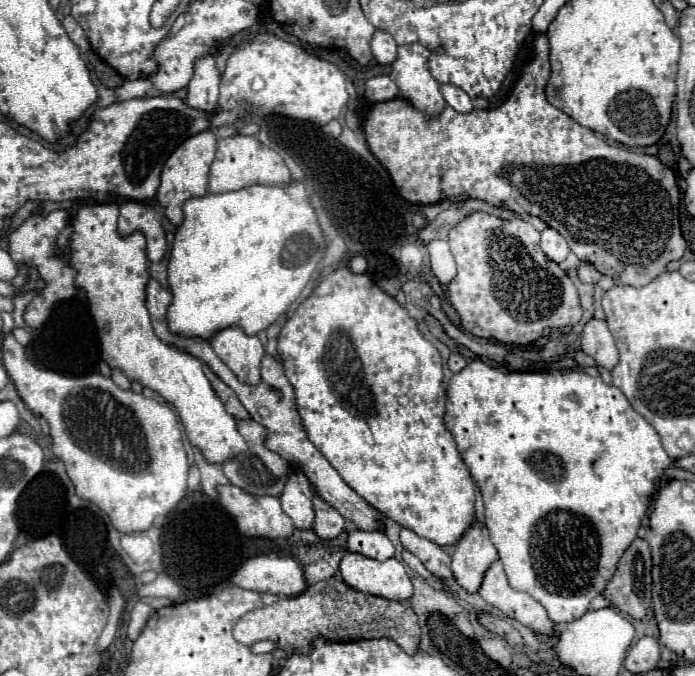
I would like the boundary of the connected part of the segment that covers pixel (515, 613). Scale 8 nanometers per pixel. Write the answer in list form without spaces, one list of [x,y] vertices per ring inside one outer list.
[[[496,560],[484,576],[480,596],[508,618],[518,620],[522,626],[530,628],[534,634],[554,634],[554,622],[548,618],[546,608],[536,602],[530,594],[510,588],[502,562]]]

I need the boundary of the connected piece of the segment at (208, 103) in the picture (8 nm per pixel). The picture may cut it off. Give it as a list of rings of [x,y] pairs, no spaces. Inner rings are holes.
[[[208,54],[198,58],[194,62],[194,76],[188,84],[188,96],[186,96],[188,106],[212,112],[218,102],[218,84],[220,84],[220,72],[216,68],[214,56]]]

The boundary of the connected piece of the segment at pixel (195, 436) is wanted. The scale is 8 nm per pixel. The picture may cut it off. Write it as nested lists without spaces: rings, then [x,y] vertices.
[[[114,202],[84,206],[78,210],[76,218],[72,220],[74,232],[72,232],[72,240],[70,240],[70,264],[78,270],[76,286],[86,290],[86,294],[88,294],[90,312],[92,312],[92,318],[96,322],[96,328],[98,328],[102,360],[110,368],[122,370],[130,380],[136,380],[144,388],[158,392],[168,404],[172,404],[180,414],[180,420],[184,424],[184,430],[186,430],[190,444],[202,452],[206,462],[222,464],[226,460],[232,460],[238,454],[248,450],[244,438],[240,436],[240,432],[236,428],[236,420],[232,414],[226,412],[224,402],[216,396],[214,388],[210,386],[210,380],[204,376],[202,362],[188,352],[182,352],[182,350],[176,350],[176,348],[164,344],[154,334],[152,324],[150,324],[150,314],[148,314],[146,304],[144,304],[146,282],[150,278],[148,276],[148,260],[146,260],[146,238],[140,232],[134,232],[128,238],[118,236],[116,220],[118,220],[118,206]]]

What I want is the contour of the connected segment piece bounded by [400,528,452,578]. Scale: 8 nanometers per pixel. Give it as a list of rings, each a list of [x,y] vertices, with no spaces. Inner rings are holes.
[[[408,528],[400,530],[400,542],[406,550],[410,550],[412,554],[416,554],[422,560],[422,564],[426,566],[428,572],[432,572],[434,576],[452,578],[450,556],[440,546],[436,546],[434,542],[418,536],[416,532],[412,532]]]

